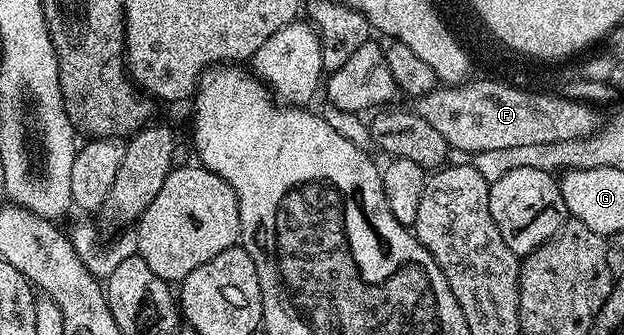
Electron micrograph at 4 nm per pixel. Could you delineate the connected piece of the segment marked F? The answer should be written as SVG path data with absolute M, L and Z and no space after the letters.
M496 78L486 79L475 81L472 79L470 82L464 82L458 86L437 86L429 94L420 96L414 101L414 112L421 118L425 118L425 122L429 122L429 126L433 126L433 130L439 131L441 138L445 138L448 149L472 154L487 150L508 149L513 146L581 139L596 131L596 109L590 103L564 99L560 95L548 94L546 91L516 88L511 83Z

